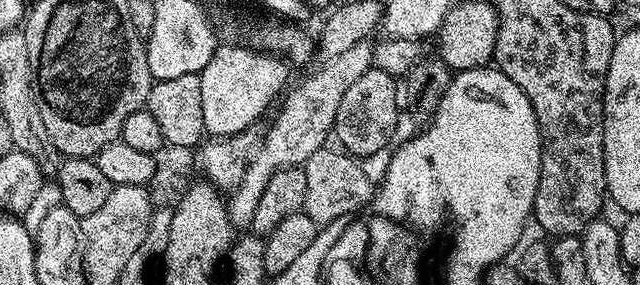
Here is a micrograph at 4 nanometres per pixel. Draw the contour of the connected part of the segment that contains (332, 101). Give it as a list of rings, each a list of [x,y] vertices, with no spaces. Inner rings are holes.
[[[361,39],[343,54],[332,60],[323,60],[312,76],[286,93],[287,98],[285,96],[278,105],[280,108],[275,121],[268,126],[267,133],[261,136],[261,143],[254,149],[244,176],[230,193],[231,200],[229,198],[226,201],[227,217],[236,229],[250,229],[253,214],[257,211],[257,202],[261,202],[261,194],[265,191],[265,186],[269,186],[269,178],[273,178],[277,169],[306,164],[309,158],[313,158],[313,154],[317,154],[317,150],[328,143],[335,127],[337,106],[341,106],[341,98],[345,98],[345,90],[349,90],[349,86],[353,86],[353,82],[357,82],[357,78],[361,78],[361,74],[373,66],[373,48],[370,43],[367,44],[366,39]]]

